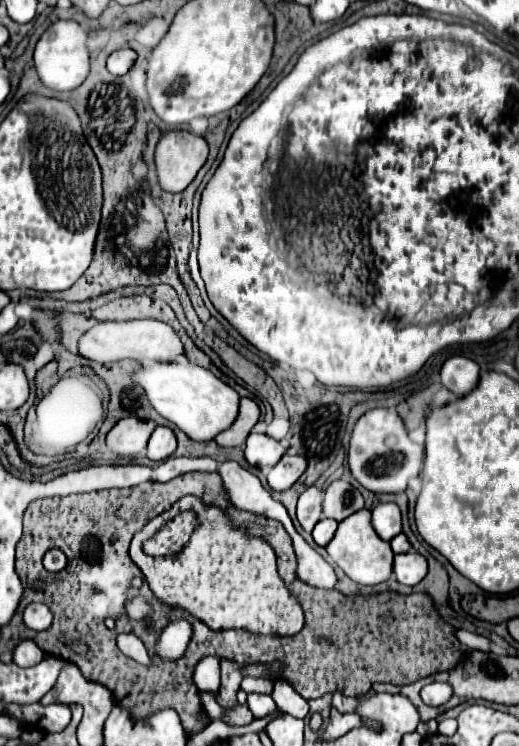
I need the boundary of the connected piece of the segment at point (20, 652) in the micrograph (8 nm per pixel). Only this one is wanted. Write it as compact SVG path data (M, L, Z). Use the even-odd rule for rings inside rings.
M22 640L22 642L16 646L16 650L14 650L14 662L23 668L36 665L36 662L38 662L36 642L34 642L34 640ZM24 658L28 658L28 660L24 660Z

